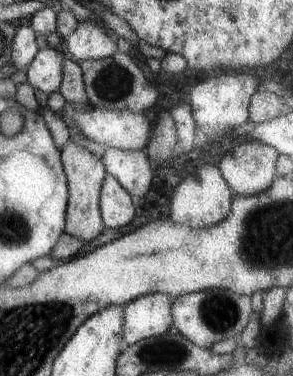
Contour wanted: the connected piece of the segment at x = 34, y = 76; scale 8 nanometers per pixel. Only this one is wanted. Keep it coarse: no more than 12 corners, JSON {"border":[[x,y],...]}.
{"border":[[38,49],[24,69],[27,83],[47,95],[62,78],[62,55]]}

